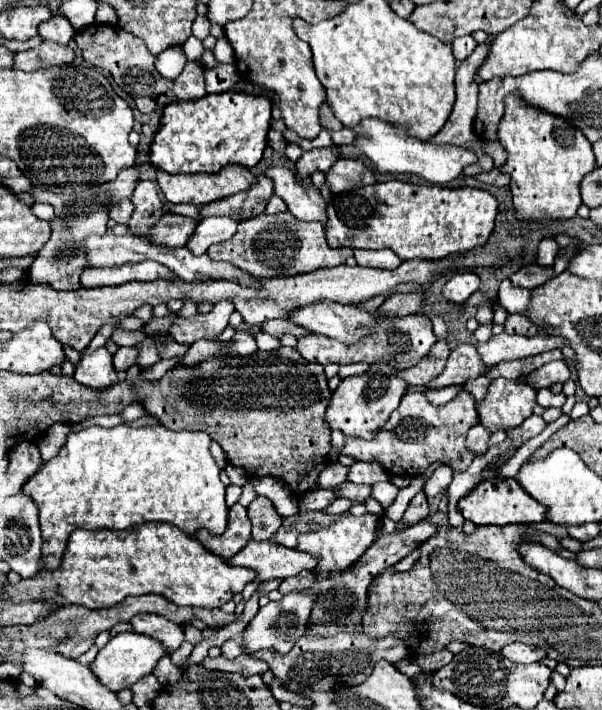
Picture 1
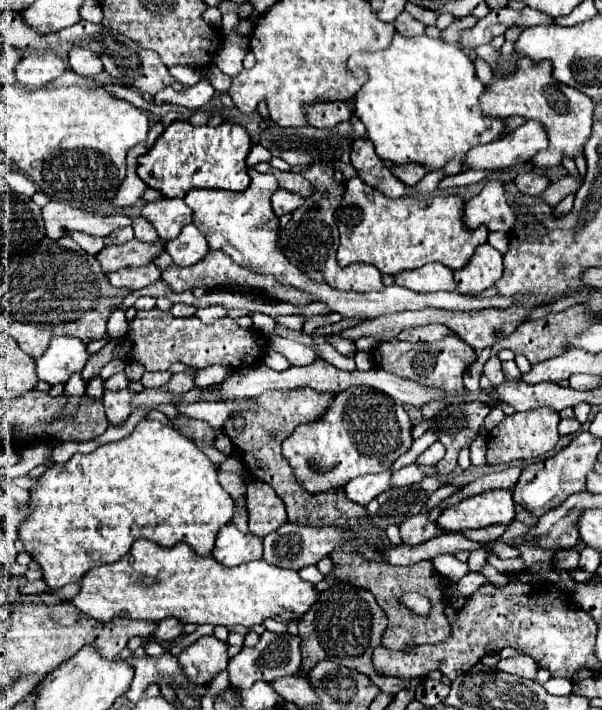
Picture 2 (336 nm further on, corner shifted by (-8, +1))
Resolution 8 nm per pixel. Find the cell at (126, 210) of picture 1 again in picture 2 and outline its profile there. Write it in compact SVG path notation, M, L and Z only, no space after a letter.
M142 216L134 218L132 228L134 228L134 232L136 232L136 240L140 240L140 242L150 242L150 244L154 244L154 242L160 240L158 232L152 228L152 224L150 224L148 220L142 220Z

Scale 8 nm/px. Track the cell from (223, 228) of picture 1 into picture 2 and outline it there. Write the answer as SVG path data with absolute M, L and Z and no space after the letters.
M188 224L182 228L178 238L166 242L164 250L172 256L176 266L192 266L206 256L208 244L202 232L198 232L194 224Z

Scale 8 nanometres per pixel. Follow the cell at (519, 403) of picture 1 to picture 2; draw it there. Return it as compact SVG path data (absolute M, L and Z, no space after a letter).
M536 408L530 412L516 412L512 416L506 416L506 420L490 432L486 464L508 464L512 460L528 460L528 458L544 456L556 446L560 438L556 430L558 422L560 422L560 416L552 408Z

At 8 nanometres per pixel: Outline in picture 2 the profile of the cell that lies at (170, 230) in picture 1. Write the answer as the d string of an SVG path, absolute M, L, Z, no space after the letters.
M134 238L122 246L106 246L96 256L96 260L100 262L102 270L106 274L110 274L110 272L116 272L116 270L126 268L126 266L150 264L154 260L154 256L158 256L162 250L164 250L162 240L158 244L146 244L146 242L140 242Z

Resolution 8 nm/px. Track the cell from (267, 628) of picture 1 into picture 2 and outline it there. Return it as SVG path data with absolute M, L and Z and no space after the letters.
M264 632L260 636L260 642L254 648L244 648L240 654L230 658L228 662L228 680L232 688L250 688L254 682L274 682L284 676L292 676L300 668L300 640L298 636L290 634L274 634L274 632Z

